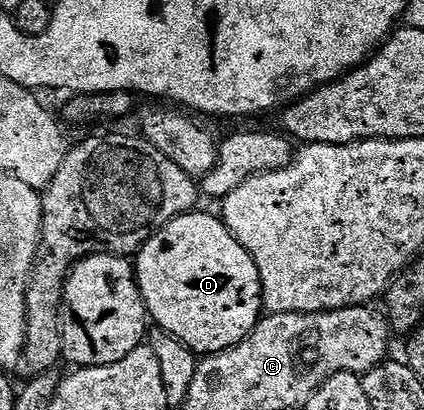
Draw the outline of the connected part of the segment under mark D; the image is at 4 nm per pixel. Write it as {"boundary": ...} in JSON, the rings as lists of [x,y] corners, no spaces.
{"boundary":[[[193,210],[186,212],[182,216],[176,217],[175,220],[168,222],[158,232],[154,233],[154,236],[139,249],[136,255],[136,279],[142,300],[146,303],[146,315],[157,327],[165,330],[169,336],[176,337],[184,347],[190,349],[195,354],[213,354],[215,352],[222,352],[226,348],[235,348],[245,336],[249,336],[250,331],[258,324],[264,312],[262,279],[258,273],[256,262],[250,257],[248,250],[244,250],[244,246],[240,246],[240,242],[236,242],[236,238],[228,231],[221,219],[217,215],[209,216],[208,213],[200,211]]]}

